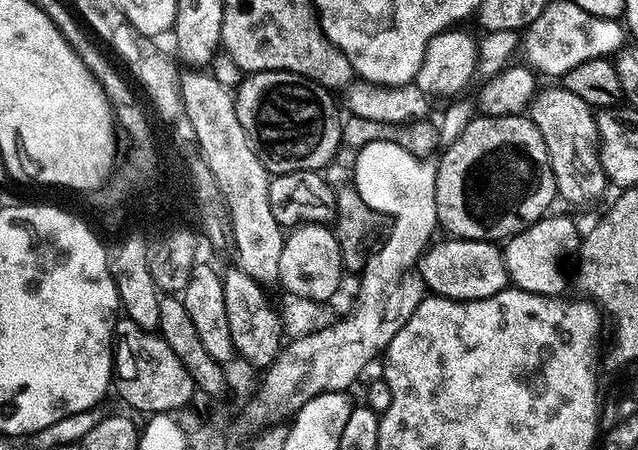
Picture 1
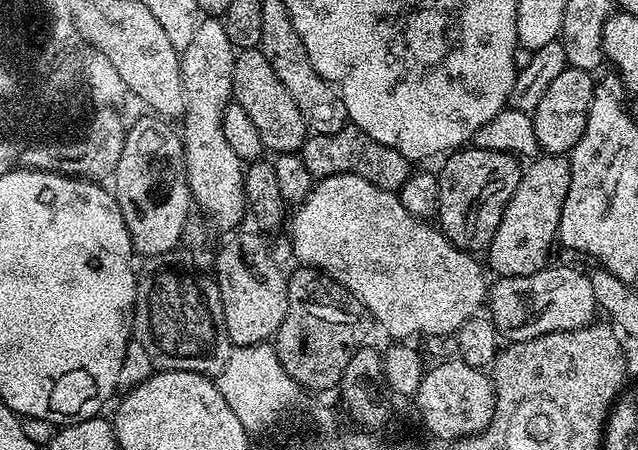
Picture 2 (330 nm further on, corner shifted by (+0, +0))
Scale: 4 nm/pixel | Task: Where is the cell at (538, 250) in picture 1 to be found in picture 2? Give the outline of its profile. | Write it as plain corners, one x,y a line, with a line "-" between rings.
540,154
529,164
532,165
521,171
518,190
514,190
502,214
502,222
498,222
498,230
494,230
494,238
486,250
487,267
492,267
500,278
532,275
547,268
552,244
554,248
560,235
562,206
570,190
572,173
569,157
564,154

